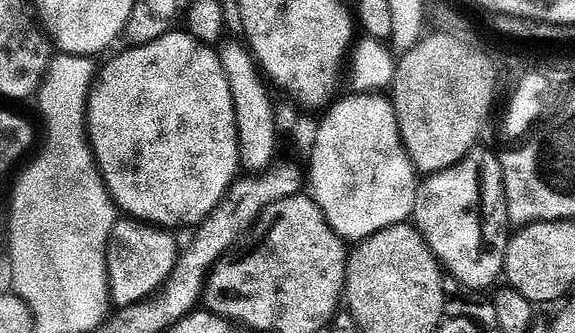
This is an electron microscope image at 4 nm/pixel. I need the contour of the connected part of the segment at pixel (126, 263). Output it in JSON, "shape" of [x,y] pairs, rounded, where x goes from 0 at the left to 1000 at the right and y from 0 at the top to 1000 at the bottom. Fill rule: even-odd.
{"shape":[[[249,667],[216,670],[223,673],[216,673],[209,685],[210,745],[198,748],[190,769],[188,760],[184,769],[184,838],[190,859],[190,883],[193,910],[203,928],[219,925],[228,913],[271,889],[273,877],[290,850],[310,772],[306,721],[299,712],[304,706],[294,703],[290,694],[270,679],[259,682],[259,676]],[[243,694],[257,697],[259,709],[259,724],[247,742],[228,721],[228,712],[242,703]]]}

